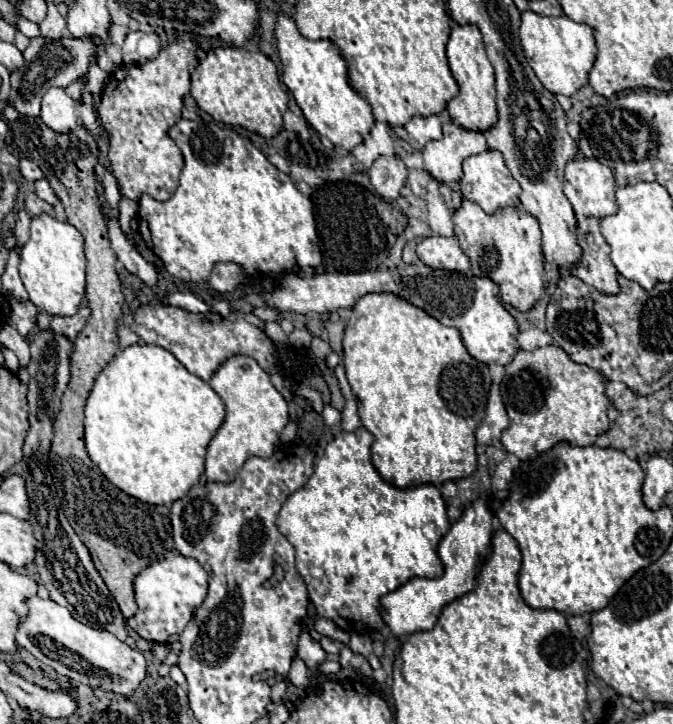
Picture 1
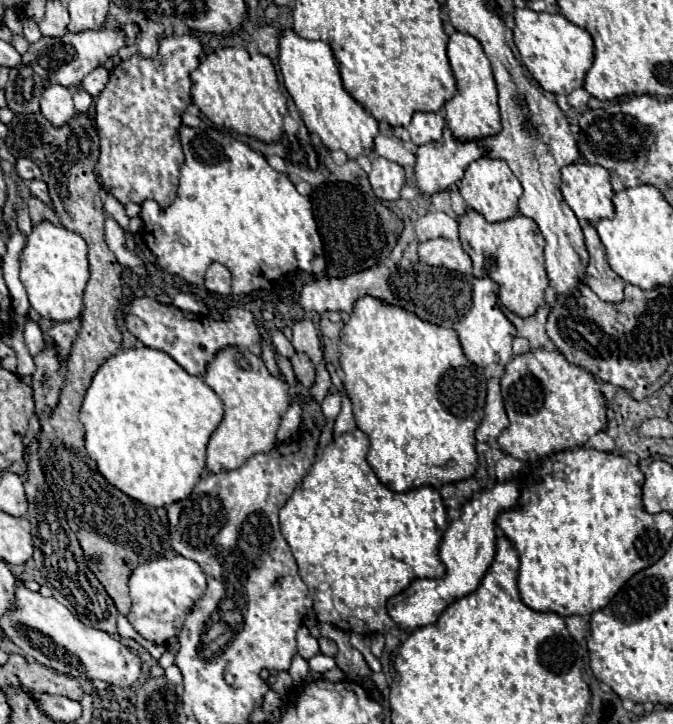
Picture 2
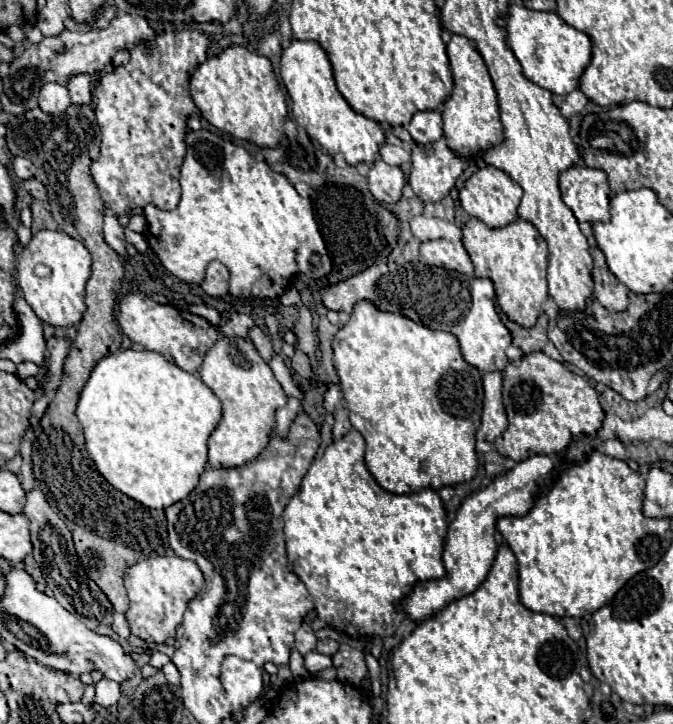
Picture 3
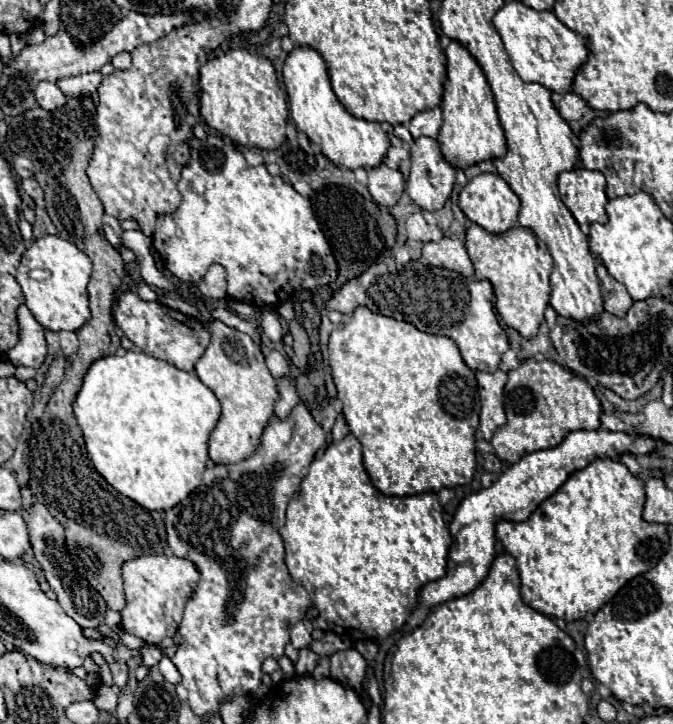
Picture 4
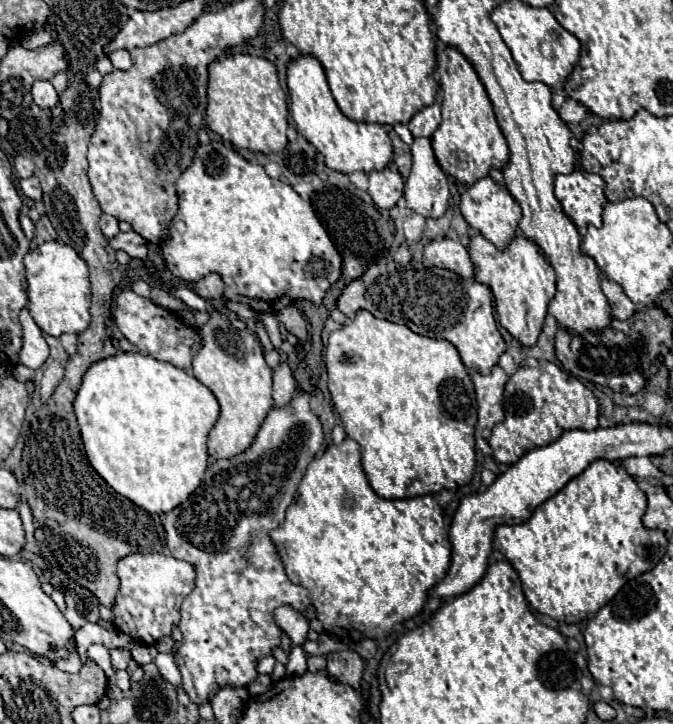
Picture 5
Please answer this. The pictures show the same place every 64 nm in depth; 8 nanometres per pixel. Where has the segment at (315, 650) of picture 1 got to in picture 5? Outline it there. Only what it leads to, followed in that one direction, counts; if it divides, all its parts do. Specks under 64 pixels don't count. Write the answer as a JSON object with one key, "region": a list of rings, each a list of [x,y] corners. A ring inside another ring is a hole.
{"region":[[[282,604],[274,610],[274,618],[276,618],[276,624],[290,636],[292,644],[296,646],[304,644],[306,634],[308,634],[308,620],[304,618],[302,612],[294,610],[288,604]]]}

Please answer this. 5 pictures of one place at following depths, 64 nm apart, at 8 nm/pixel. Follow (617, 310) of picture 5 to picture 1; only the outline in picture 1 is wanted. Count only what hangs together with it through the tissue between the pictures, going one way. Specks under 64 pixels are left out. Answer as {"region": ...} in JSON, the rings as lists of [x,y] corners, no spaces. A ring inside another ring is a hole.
{"region":[[[586,216],[578,218],[578,242],[584,254],[580,266],[572,268],[572,274],[594,290],[616,296],[620,292],[618,272],[608,260],[608,244],[598,230],[598,220]]]}

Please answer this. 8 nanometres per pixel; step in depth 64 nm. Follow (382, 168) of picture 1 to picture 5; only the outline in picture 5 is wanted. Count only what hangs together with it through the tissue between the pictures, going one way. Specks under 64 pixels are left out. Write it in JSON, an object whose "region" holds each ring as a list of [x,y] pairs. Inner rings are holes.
{"region":[[[386,168],[384,172],[370,172],[368,180],[370,180],[368,194],[372,196],[378,210],[390,210],[402,198],[404,180],[398,170]]]}

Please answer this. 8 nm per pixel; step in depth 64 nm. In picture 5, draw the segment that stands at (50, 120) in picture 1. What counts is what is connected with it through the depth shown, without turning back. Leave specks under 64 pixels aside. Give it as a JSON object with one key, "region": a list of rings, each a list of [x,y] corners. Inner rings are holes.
{"region":[[[40,80],[32,86],[32,98],[40,108],[54,108],[58,104],[58,94],[48,80]]]}

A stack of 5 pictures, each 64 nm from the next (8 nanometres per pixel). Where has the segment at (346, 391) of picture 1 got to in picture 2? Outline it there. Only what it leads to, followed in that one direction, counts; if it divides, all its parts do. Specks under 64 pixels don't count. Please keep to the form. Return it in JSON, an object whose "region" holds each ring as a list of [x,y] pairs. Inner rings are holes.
{"region":[[[342,390],[342,410],[334,422],[334,434],[340,436],[344,432],[352,432],[356,428],[356,422],[354,422],[354,416],[352,416],[352,404],[346,396],[346,392]]]}

